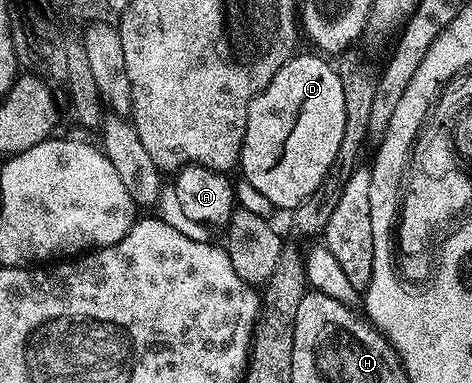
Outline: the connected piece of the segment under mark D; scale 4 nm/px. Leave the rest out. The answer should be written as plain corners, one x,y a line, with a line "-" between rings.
314,55
292,56
249,106
238,167
243,168
242,179
265,194
275,210
293,210
305,202
321,186
337,150
341,150
341,134
345,134
341,78
334,63
326,64
322,55

